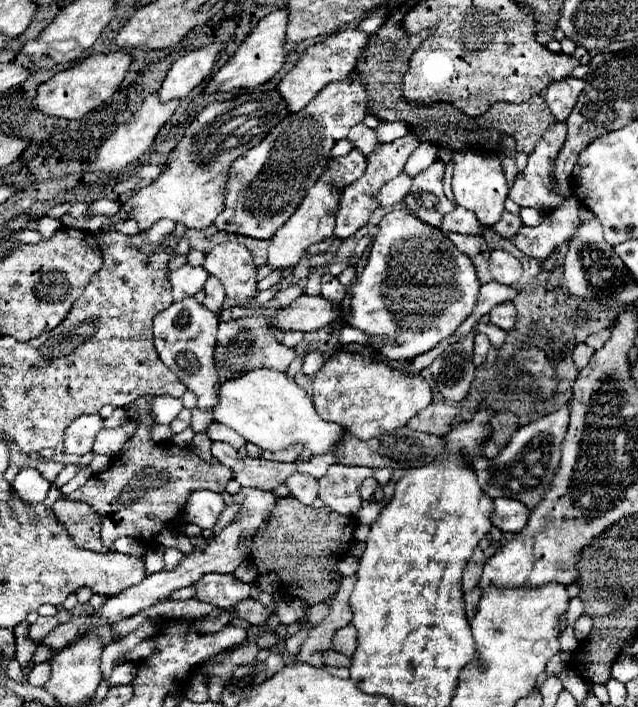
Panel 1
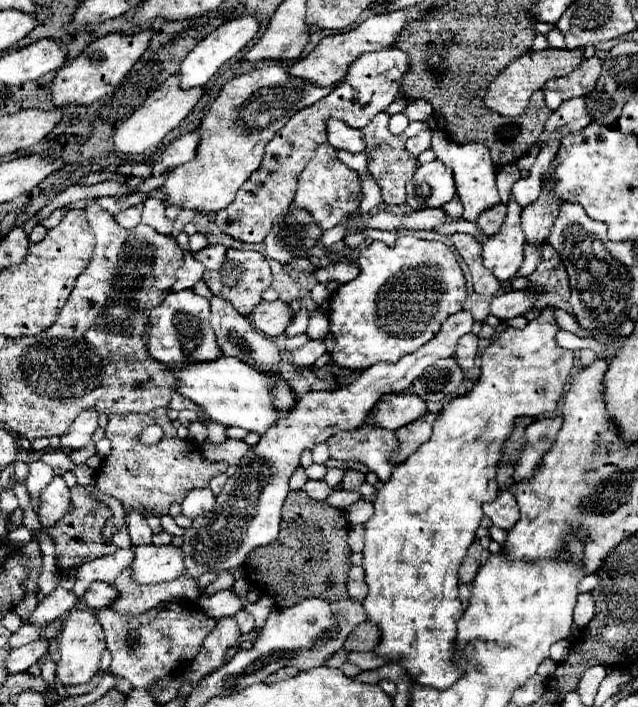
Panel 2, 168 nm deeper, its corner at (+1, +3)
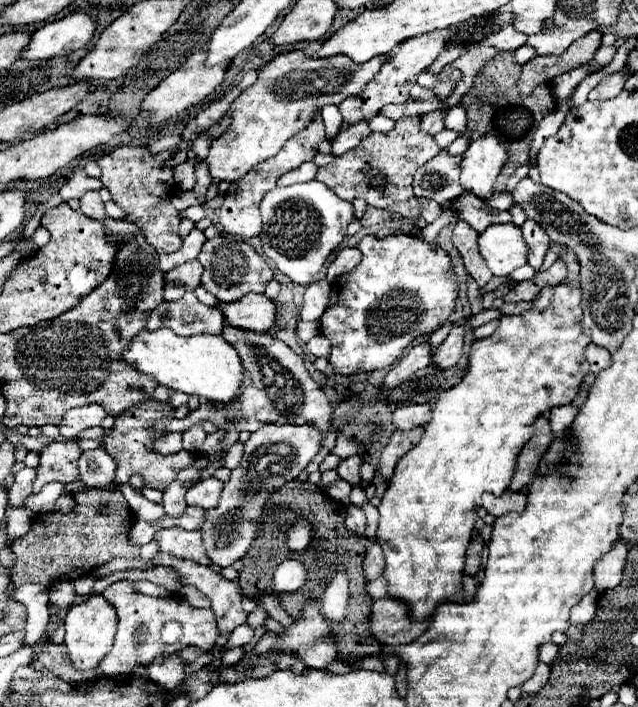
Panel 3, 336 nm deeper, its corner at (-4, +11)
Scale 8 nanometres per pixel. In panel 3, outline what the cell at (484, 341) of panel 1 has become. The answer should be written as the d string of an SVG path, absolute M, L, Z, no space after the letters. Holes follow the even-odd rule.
M453 327L449 337L443 341L437 355L433 357L433 363L443 367L443 369L449 369L449 367L457 365L459 359L463 357L463 345L465 345L465 329Z

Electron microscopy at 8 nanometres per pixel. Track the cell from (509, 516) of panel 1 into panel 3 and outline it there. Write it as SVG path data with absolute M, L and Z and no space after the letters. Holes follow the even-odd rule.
M505 491L503 495L495 497L491 493L485 493L483 495L483 507L487 509L487 513L499 517L499 515L507 515L511 511L515 513L523 513L527 505L527 495L523 491L519 493L511 493L511 491Z

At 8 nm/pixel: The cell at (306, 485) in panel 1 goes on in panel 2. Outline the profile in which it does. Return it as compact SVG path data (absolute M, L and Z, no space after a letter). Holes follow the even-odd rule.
M308 479L306 485L304 485L304 491L306 491L308 497L312 497L314 501L326 501L334 489L330 489L324 481L312 481L312 479Z

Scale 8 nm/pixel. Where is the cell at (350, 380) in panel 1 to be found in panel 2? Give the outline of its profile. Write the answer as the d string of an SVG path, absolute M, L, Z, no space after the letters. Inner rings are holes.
M392 393L384 395L376 407L372 409L372 421L376 425L382 425L384 429L396 431L422 415L426 415L426 403L420 397L414 395L402 395L402 393Z

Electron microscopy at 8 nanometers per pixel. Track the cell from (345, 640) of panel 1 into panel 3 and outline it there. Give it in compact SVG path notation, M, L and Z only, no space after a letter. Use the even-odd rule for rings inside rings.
M389 597L371 605L369 623L371 633L381 645L405 645L417 639L429 627L429 621L413 623L409 619L407 607L401 601L393 601Z

